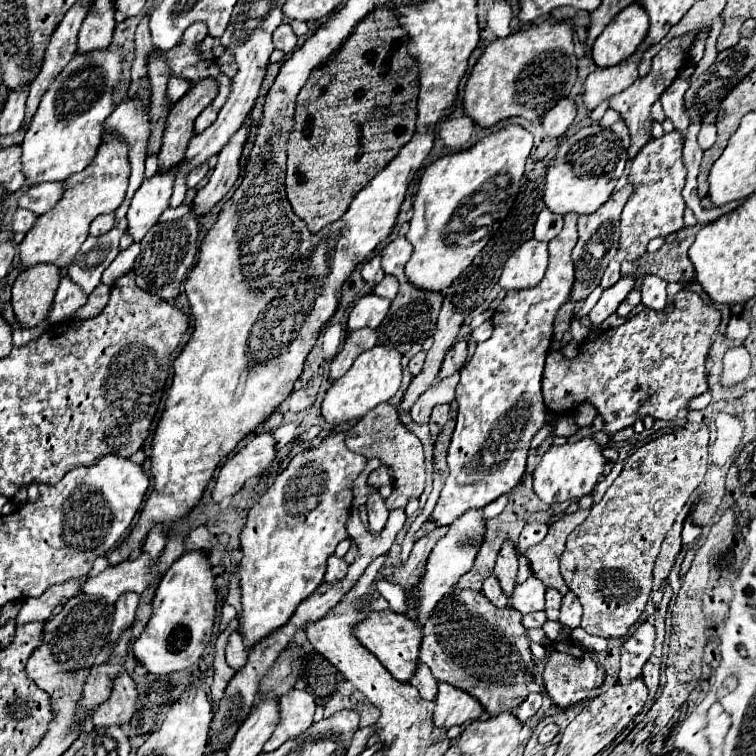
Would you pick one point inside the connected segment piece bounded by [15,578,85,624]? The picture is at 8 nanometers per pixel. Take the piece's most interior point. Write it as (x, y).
(33, 609)

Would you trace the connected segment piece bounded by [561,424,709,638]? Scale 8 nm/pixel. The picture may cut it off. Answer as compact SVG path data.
M701 424L697 432L683 426L637 448L601 502L593 504L585 522L567 536L561 576L583 606L585 632L603 638L625 636L645 610L661 542L707 472L707 442L709 430Z

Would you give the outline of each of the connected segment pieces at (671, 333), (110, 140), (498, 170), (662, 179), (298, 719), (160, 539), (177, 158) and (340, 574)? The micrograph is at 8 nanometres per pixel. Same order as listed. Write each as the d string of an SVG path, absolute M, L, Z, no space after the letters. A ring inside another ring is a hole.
M681 290L675 296L675 310L667 318L661 312L645 308L623 326L585 342L573 360L551 350L543 370L545 406L561 414L589 400L603 418L607 434L631 426L645 416L681 422L689 412L687 400L709 388L705 358L719 322L719 310L705 304L699 294Z
M105 136L93 162L85 170L73 174L63 182L63 198L57 202L55 208L41 214L35 226L25 234L23 242L19 244L19 256L23 266L29 268L35 264L53 264L59 270L65 270L71 264L71 258L75 258L77 250L81 248L81 242L89 236L89 224L101 214L115 212L117 206L123 202L127 192L127 176L127 144L119 138Z
M509 124L499 132L485 136L469 150L445 154L425 168L413 200L413 218L409 220L411 226L407 232L413 254L405 266L405 274L411 284L423 290L441 292L449 288L451 282L473 262L487 244L487 236L481 238L479 232L479 240L475 240L473 232L479 222L471 224L469 230L465 220L463 224L457 222L457 216L483 216L493 210L493 220L487 224L487 232L491 234L491 226L495 226L495 222L505 216L511 202L515 202L531 146L531 132L523 126Z
M673 130L660 138L651 140L643 150L631 160L631 182L635 186L629 196L623 214L621 214L621 232L625 236L619 238L619 248L615 258L609 262L601 286L611 288L619 278L619 266L623 262L635 262L647 252L649 240L657 236L667 236L683 228L683 210L685 202L681 198L681 190L685 186L685 168L683 168L684 136Z
M289 690L289 694L279 698L279 724L271 738L265 742L263 752L277 750L287 738L299 736L313 724L315 698L305 690Z
M155 526L155 528L149 532L149 536L147 536L141 552L147 552L153 560L157 560L159 554L161 554L161 550L165 548L165 540L167 540L167 536L163 534L161 526Z
M203 78L171 106L163 146L159 150L159 170L167 170L183 160L187 144L193 138L193 122L207 108L207 104L215 100L217 90L217 80Z
M329 556L327 560L327 572L325 572L325 582L327 584L335 584L335 582L341 582L345 578L345 568L343 564L347 564L343 558L337 558L337 556Z

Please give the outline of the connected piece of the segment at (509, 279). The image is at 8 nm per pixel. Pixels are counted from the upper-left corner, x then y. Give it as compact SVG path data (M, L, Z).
M535 238L525 240L505 262L499 286L503 290L533 288L541 282L547 268L547 244Z

